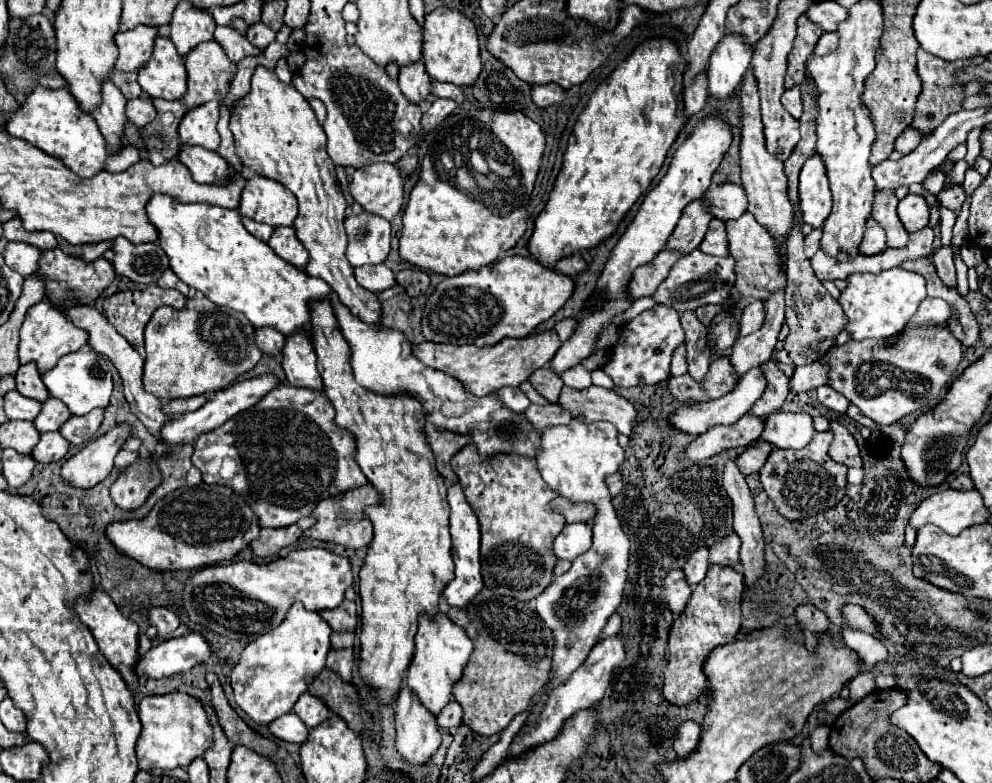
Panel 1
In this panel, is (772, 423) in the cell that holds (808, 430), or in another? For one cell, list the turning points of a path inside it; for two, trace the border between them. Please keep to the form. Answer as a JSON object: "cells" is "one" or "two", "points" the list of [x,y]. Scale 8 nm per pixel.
{"cells":"one","points":[[774,418]]}

